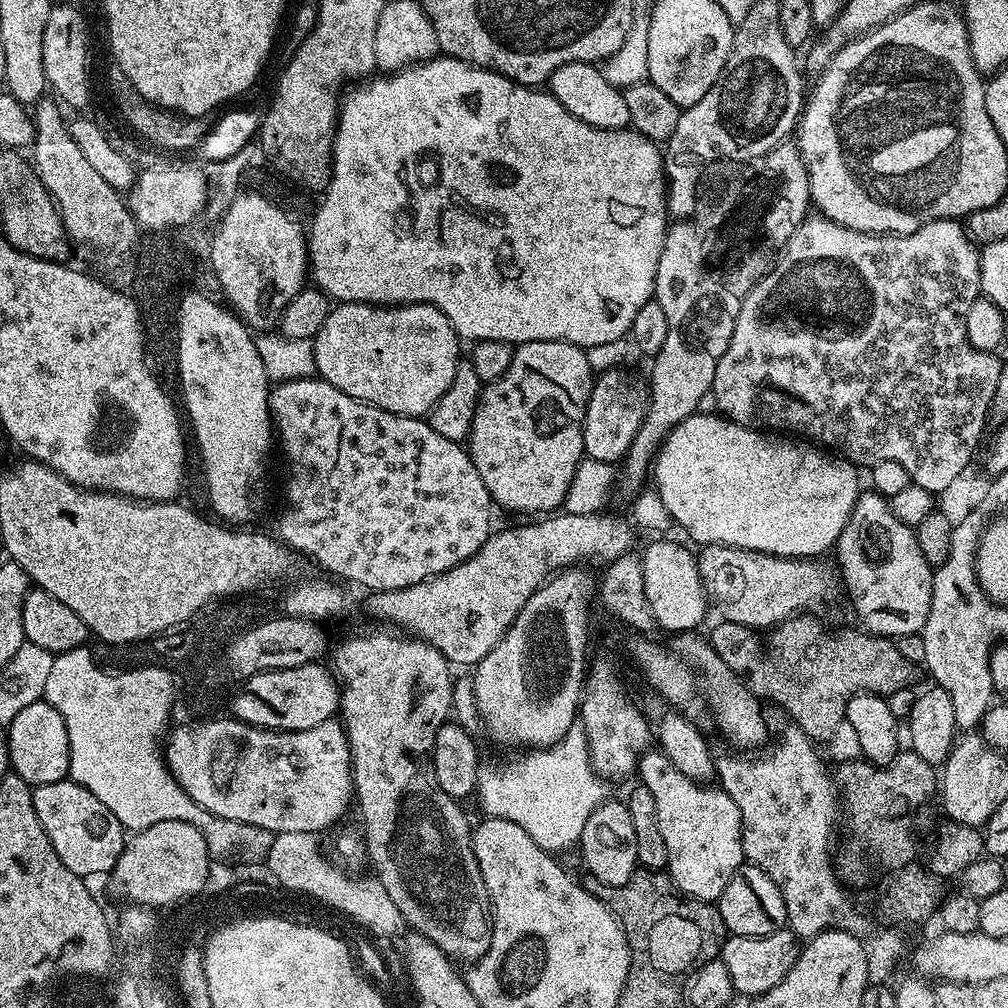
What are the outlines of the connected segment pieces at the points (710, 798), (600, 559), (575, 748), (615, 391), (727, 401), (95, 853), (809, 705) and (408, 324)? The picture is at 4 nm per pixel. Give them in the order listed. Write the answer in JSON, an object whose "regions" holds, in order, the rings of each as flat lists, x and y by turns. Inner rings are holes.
{"regions":[[[649,750,640,758,639,783,654,798,658,809,658,830,666,842,669,876,679,892,694,900,719,901,730,878,745,863,738,806,719,786,691,780,659,750]],[[565,511,563,514,552,514,547,518,537,519,540,520,537,524,520,524,517,528,493,531,488,541,473,556,466,558,466,562,414,586,369,595,368,608,378,619,389,620,392,623,389,625,437,648,449,664,475,666,482,658,486,658,486,654,490,654,490,650,494,650,494,646,504,637,514,618,518,618,526,602,530,602,532,595,544,585,549,576,584,562,580,560,596,559,600,566,607,566,622,558,622,554,633,551,633,525,627,519,624,521,618,516,604,515]],[[573,726,570,730,566,730,564,737,549,748,528,750,517,756,520,757,510,761,509,764,500,764,489,772,488,769,481,771,478,797,480,796,480,808,484,811,483,815,488,818,497,816,522,826,522,830,530,834,532,841,547,852,555,853,556,848,575,849,579,845,586,820,606,799,606,793,604,793,606,784,592,769,583,727]],[[615,367,595,377,588,399,588,409,584,415,585,457,611,465,623,461,648,409,648,389,645,381,640,381,632,372,622,371]],[[809,215,798,230,790,234,773,268,745,294,734,322,730,346,726,346,726,354,722,354,714,370,711,393,717,398,719,411,744,428,807,438,813,445,823,446,857,466,870,466,883,460,898,462,906,474,910,474,912,483,922,486,922,490,939,494,958,474,970,468,976,452,976,435,983,430,984,419,989,419,998,383,1001,357,996,352,983,352,970,346,966,338,966,310,970,310,979,296,980,253,959,219,935,220,905,236,894,236,855,232,826,216]],[[70,778,53,784,35,785,32,797,38,822,42,822,42,830,46,830,46,838,50,838,50,846,54,846,66,870,74,870,74,874,85,878,96,876,99,872,111,873,124,849,126,829,102,801]],[[801,614,792,616,788,620,783,620,767,633,768,641,763,644,763,642,760,641,761,633,757,631,757,629,747,628,738,622,730,622,729,620,721,619,719,621,720,624,713,626,712,633,707,633,706,639,708,643,711,644,714,654,718,654,718,658,722,658,722,662,726,662,726,666,730,666,732,674,737,676,737,678,745,684,749,692,753,692,761,701,767,702,767,700,773,700,778,707,785,708,785,710,788,711,787,719,791,721,791,723,798,725,801,730,807,734,809,740,813,742,824,742,827,741,830,726,836,724,839,720,845,719,848,711,848,703,852,696,859,696,862,692,873,692,876,696,885,698,891,697,891,692,900,692,911,682,914,666,906,658,902,658,902,654,898,654,895,643,887,636,877,636,867,630,859,630,860,632,828,633,816,620,819,619,812,614]],[[337,303,322,322,322,330,312,340,314,362,319,379,330,382,342,394,378,406,390,414,427,417,432,407,450,390,454,370,460,364,462,341,450,326,446,314,429,304,378,304]]]}

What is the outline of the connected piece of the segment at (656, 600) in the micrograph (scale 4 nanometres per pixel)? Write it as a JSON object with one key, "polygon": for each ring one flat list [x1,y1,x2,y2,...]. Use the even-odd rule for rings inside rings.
{"polygon":[[656,538,645,552,644,561,644,601,650,606,652,617,657,625,671,634,690,632,699,629,704,615,710,609,710,601,700,580,696,556,688,548,679,548,668,538]]}

